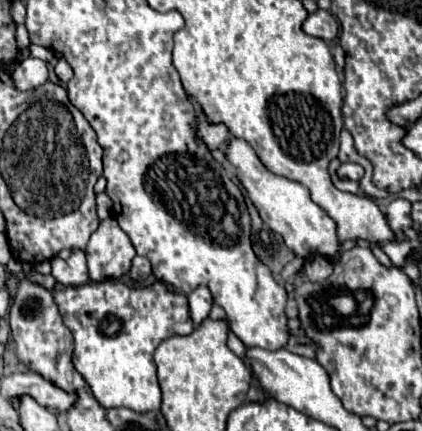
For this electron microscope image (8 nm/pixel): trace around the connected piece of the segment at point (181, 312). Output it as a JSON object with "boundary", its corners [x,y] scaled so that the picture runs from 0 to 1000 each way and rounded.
{"boundary":[[[265,647],[152,666],[128,680],[128,703],[175,777],[171,847],[218,903],[227,930],[242,944],[303,944],[332,958],[379,949],[384,907],[360,819],[393,782],[417,773],[417,759],[441,759],[441,777],[455,773],[460,749],[441,684],[403,675],[384,652],[327,666]]]}

